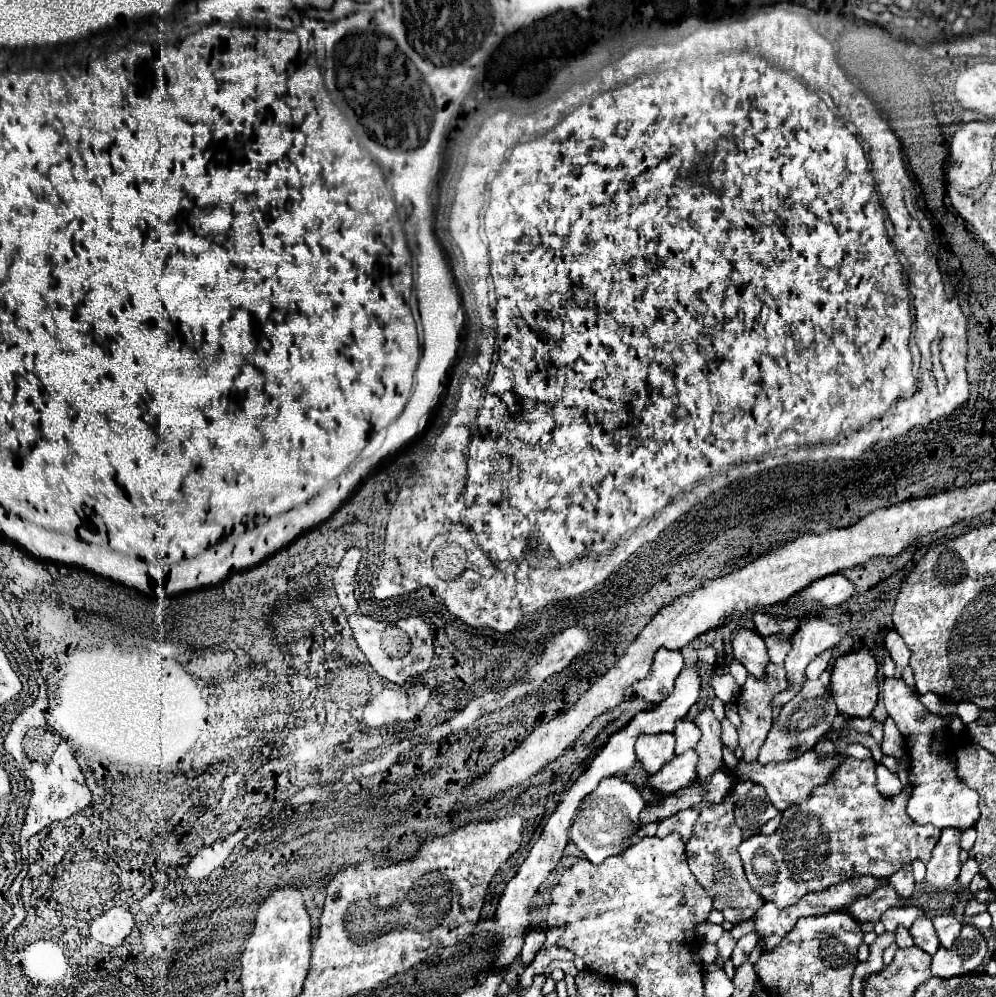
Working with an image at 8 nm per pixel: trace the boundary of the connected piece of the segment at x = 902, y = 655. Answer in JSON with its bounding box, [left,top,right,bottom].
[886,630,910,670]

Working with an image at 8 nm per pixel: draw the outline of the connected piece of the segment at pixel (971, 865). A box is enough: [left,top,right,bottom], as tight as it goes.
[958,858,978,888]

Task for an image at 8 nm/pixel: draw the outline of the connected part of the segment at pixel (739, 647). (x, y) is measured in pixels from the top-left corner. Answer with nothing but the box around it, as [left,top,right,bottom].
[732,628,770,678]

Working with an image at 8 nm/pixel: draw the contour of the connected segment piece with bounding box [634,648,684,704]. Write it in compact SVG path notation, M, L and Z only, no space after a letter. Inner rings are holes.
M660 648L654 654L650 674L634 684L634 692L642 696L648 704L658 704L672 694L674 680L682 668L684 668L684 658L680 650Z

